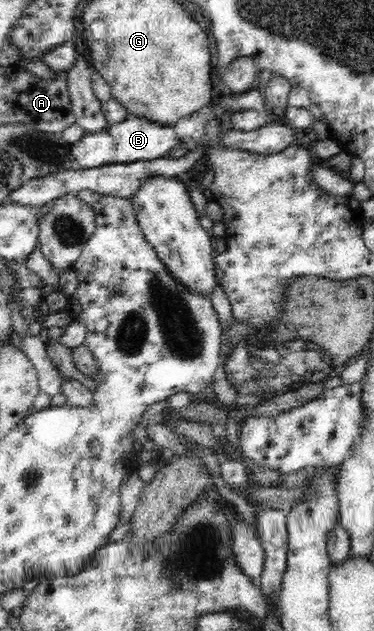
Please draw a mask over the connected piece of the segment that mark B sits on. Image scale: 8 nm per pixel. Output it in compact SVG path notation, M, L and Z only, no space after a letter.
M129 114L126 121L110 124L104 131L86 133L76 143L72 143L70 149L72 150L72 157L80 166L84 169L90 169L113 163L152 161L153 159L167 157L167 153L180 145L174 127L152 123L145 118Z

